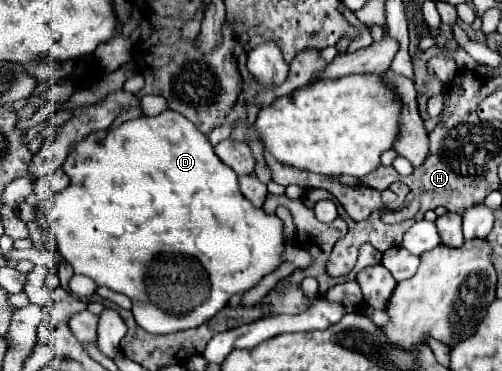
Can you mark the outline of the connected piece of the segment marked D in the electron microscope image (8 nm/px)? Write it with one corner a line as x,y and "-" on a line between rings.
162,111
156,117
138,117
132,121
126,121
118,127
110,127
104,129
100,133
90,133
86,137
86,141
80,141
80,145
76,145
76,149
72,149
72,153
68,155
68,159
64,161
62,167
64,173
70,177
70,185
68,189
60,191
56,197
52,199
40,199
36,195
36,179
40,177
32,177
33,193
26,199
29,204
34,204
35,213
46,214
48,219
48,227
54,231
58,251
64,261
74,269
76,275
86,275
90,277
98,287
108,287
112,291
124,293
126,297
130,297
132,301
132,313
136,323
152,333
152,335
172,335
184,329
194,329
200,323
206,323
208,319
212,319
234,293
242,293
252,289
264,275
268,275
270,271
274,271
280,265
280,255
284,249
284,239
282,239
282,221
276,215
266,215
262,209
254,209
250,205
250,201
244,199
244,195
238,189
238,175
234,169
228,169
220,157
216,157
208,137
204,133
200,133
200,129
196,129
196,125
192,125
192,121
188,121
186,117
180,117
180,113
176,111

